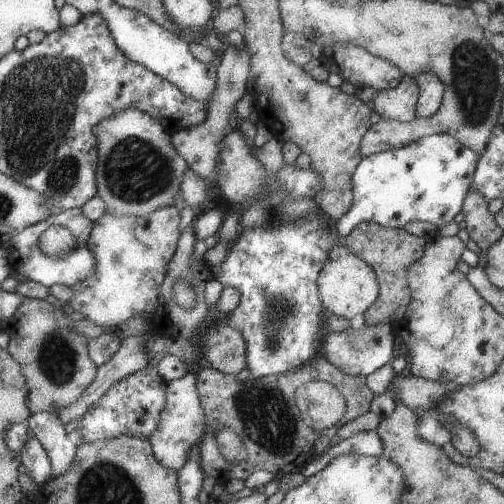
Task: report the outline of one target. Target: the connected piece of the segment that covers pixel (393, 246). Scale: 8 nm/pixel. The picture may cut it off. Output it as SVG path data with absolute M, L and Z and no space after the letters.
M363 222L355 226L354 230L343 238L342 241L347 250L373 268L377 276L377 300L366 313L361 315L367 324L383 322L383 324L394 326L406 317L406 310L410 305L410 288L406 280L406 270L422 258L429 240L431 240L429 234L421 237L412 236L402 228L391 229L371 222Z

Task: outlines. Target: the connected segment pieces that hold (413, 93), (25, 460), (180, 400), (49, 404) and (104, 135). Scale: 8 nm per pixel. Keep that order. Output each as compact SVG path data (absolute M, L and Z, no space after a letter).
M403 75L398 86L393 90L381 90L370 99L372 112L381 119L392 119L402 122L414 120L418 87L413 76Z
M31 432L30 441L27 442L26 448L20 454L22 464L26 467L26 473L30 476L36 488L41 487L45 482L49 482L53 474L51 458L39 438Z
M188 371L181 378L165 382L166 409L161 412L158 427L149 437L154 458L167 469L177 472L189 458L191 446L198 444L205 436L207 420L203 404L197 396L195 376Z
M25 297L17 316L19 320L13 320L11 324L15 330L7 350L26 375L31 413L45 410L59 412L65 406L73 406L98 377L98 365L91 359L87 346L89 338L71 332L75 316L67 309L55 308L47 300Z
M127 106L119 114L111 116L94 129L98 146L98 196L106 204L106 213L117 216L143 217L161 206L172 206L175 194L182 185L183 174L189 169L185 160L170 142L170 133L162 122L151 118L145 112Z

